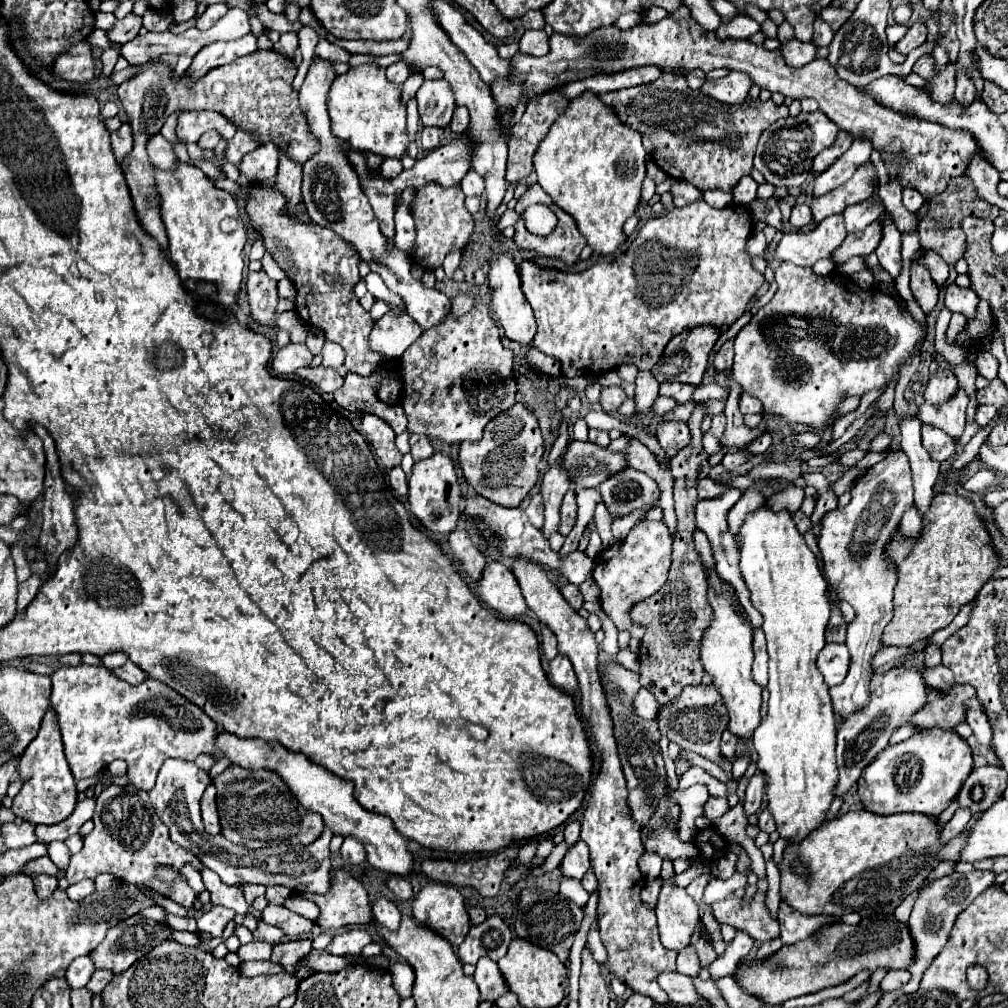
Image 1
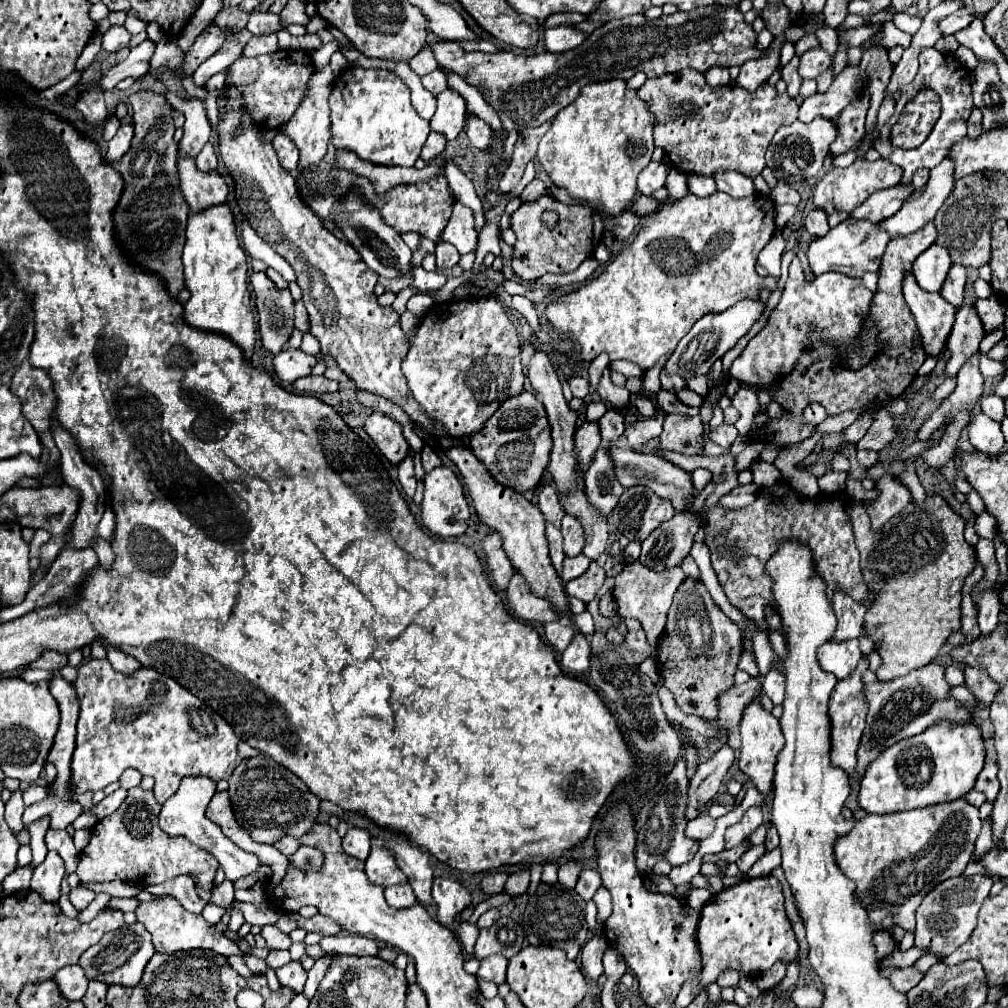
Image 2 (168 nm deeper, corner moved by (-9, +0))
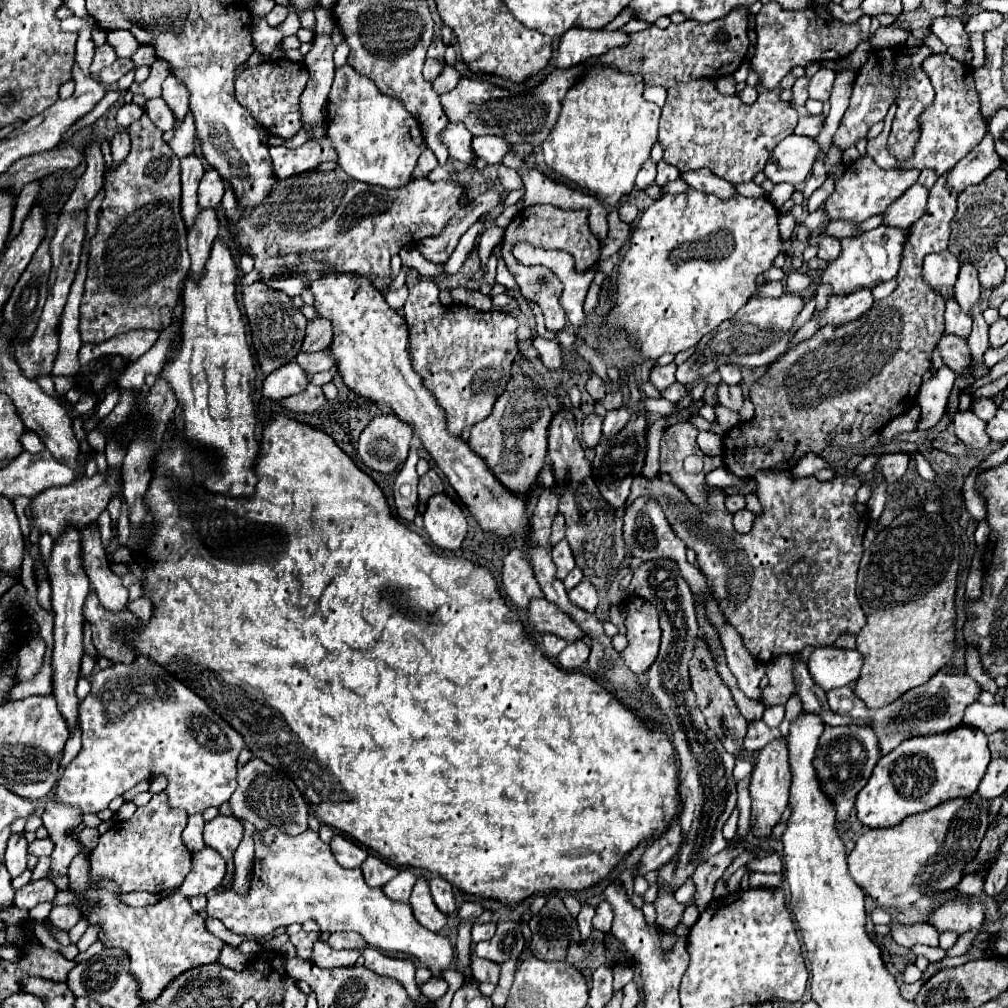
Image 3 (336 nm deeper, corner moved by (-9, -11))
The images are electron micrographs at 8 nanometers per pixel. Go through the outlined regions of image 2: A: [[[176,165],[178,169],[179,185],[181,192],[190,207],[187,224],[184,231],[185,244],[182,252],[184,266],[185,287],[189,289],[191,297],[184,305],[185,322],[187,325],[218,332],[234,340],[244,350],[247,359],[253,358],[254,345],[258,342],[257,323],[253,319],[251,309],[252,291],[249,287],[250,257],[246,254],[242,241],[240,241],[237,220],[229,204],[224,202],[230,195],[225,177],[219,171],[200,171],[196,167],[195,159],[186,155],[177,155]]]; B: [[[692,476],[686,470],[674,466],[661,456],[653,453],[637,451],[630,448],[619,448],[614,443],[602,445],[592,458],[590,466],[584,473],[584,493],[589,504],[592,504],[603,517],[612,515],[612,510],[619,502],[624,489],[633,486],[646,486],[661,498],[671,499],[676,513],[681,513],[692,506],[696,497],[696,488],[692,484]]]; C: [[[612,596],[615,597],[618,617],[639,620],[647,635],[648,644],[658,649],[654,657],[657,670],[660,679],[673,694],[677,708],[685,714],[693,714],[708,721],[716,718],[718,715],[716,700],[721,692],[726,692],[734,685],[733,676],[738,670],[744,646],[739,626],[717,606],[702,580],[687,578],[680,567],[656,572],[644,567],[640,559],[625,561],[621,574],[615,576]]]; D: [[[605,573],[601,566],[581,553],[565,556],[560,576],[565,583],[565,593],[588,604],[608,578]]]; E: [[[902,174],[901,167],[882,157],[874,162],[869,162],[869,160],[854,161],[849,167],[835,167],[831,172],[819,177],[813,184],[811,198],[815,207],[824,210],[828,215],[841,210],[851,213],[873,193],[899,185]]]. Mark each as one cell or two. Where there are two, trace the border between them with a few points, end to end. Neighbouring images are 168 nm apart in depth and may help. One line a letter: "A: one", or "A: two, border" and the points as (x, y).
A: two, border (224, 203), (216, 203), (206, 208), (197, 208), (195, 210), (190, 209)
B: two, border (609, 446), (608, 452), (614, 476), (623, 489)
C: two, border (685, 576), (674, 591), (667, 610), (664, 630), (657, 640), (655, 647)
D: two, border (592, 561), (584, 572), (565, 583)
E: one

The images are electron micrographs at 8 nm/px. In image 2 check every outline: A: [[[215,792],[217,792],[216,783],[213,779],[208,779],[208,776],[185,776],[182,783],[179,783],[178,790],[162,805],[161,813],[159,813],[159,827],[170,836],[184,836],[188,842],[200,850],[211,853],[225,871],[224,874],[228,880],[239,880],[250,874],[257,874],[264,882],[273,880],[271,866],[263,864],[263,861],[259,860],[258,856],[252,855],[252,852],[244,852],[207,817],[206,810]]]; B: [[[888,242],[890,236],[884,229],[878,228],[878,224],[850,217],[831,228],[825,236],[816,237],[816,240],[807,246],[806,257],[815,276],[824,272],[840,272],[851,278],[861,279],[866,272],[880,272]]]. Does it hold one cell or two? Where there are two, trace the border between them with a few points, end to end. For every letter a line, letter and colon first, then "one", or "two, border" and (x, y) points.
A: one
B: one

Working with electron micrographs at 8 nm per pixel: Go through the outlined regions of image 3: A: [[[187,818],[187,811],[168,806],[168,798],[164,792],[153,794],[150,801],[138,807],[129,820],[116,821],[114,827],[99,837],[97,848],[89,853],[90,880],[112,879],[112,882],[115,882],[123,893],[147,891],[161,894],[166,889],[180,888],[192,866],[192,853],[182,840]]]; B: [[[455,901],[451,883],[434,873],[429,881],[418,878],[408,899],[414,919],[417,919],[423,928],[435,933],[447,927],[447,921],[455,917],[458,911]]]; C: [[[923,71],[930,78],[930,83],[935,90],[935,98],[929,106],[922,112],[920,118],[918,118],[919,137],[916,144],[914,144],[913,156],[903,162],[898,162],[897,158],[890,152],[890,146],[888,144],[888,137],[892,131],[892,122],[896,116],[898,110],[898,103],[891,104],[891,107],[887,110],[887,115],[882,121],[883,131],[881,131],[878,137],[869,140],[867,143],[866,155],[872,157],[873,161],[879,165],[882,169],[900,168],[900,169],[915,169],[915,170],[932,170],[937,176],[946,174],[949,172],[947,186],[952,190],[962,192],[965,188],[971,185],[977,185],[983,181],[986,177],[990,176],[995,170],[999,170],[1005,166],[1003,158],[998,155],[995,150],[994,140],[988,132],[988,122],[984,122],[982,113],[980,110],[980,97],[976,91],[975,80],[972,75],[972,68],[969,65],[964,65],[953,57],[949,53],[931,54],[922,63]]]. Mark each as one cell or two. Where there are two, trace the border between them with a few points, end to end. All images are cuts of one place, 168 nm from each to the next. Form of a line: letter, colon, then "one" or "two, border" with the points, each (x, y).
A: one
B: two, border (427, 881), (432, 901), (450, 917)
C: two, border (988, 132), (968, 151), (949, 172)

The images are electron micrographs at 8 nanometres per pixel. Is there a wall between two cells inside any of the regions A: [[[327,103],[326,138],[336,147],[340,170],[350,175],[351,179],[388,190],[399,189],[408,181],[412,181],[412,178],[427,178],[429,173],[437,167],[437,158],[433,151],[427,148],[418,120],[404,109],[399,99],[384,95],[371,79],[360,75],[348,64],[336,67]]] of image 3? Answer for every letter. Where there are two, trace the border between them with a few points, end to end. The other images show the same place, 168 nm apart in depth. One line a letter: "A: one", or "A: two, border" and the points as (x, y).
A: two, border (427, 149), (418, 157), (411, 171), (412, 177)

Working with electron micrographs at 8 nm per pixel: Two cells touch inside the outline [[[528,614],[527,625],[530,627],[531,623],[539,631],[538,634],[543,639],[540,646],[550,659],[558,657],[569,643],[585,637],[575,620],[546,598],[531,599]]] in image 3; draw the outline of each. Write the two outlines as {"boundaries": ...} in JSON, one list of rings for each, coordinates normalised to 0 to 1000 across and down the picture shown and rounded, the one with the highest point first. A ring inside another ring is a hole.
{"boundaries":[[[[542,593],[527,594],[524,609],[523,620],[526,622],[527,618],[535,626],[535,630],[547,628],[557,632],[563,639],[580,632],[570,615]]],[[[547,628],[538,629],[536,633],[539,634],[539,639],[536,636],[537,643],[540,645],[542,651],[549,655],[554,652],[557,645],[563,640],[563,636]]]]}

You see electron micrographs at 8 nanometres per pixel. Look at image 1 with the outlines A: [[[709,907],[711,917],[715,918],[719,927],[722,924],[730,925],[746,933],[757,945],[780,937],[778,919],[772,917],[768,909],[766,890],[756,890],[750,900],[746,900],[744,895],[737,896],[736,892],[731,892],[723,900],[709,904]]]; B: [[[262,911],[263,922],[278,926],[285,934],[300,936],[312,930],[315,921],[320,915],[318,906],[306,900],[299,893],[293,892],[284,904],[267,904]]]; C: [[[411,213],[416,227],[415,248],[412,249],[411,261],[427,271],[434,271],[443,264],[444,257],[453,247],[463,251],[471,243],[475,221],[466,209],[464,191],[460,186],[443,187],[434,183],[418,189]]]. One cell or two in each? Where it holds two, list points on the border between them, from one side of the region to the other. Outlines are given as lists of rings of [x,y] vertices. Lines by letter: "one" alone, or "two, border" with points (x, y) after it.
A: one
B: two, border (283, 905), (299, 913), (314, 922)
C: one

